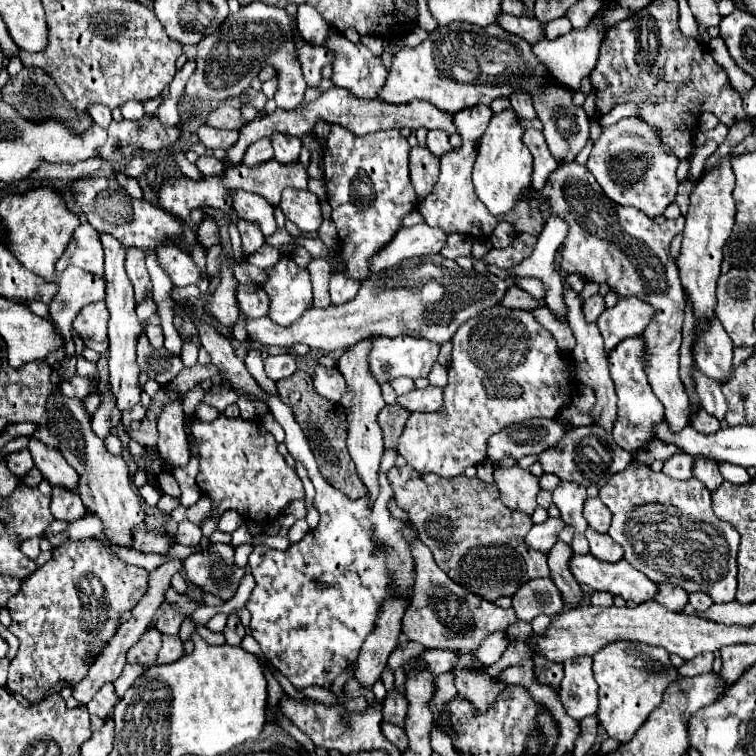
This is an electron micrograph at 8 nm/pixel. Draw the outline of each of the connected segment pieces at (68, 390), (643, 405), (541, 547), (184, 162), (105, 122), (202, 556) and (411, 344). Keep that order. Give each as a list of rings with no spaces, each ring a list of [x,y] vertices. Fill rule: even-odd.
[[[73,376],[61,382],[61,392],[65,396],[71,398],[85,398],[89,392],[93,392],[97,388],[97,380],[89,380],[89,378],[81,378],[81,376]]]
[[[637,336],[637,338],[627,338],[619,346],[615,346],[615,350],[609,354],[609,372],[615,382],[615,392],[619,398],[619,404],[617,404],[619,414],[617,414],[617,422],[613,426],[613,440],[619,446],[623,446],[623,450],[629,450],[629,452],[635,452],[647,440],[651,440],[653,426],[663,420],[663,404],[653,394],[653,390],[645,378],[645,372],[643,372],[643,364],[645,364],[643,352],[645,352],[643,338]]]
[[[549,518],[547,522],[533,526],[529,530],[529,534],[525,536],[525,542],[527,542],[527,546],[547,554],[551,550],[551,546],[557,542],[557,536],[563,530],[563,526],[565,526],[565,522],[561,518]]]
[[[183,152],[177,155],[171,156],[176,164],[180,164],[180,171],[187,177],[198,180],[203,178],[204,175],[198,170],[195,164],[191,163]],[[180,156],[180,157],[179,157]]]
[[[91,104],[87,108],[87,116],[93,118],[93,122],[99,124],[99,126],[109,126],[111,124],[111,110],[103,104]]]
[[[211,544],[207,552],[195,552],[183,560],[185,576],[199,590],[209,592],[223,602],[237,592],[245,570],[235,566],[231,544]]]
[[[375,338],[369,352],[369,370],[377,384],[389,384],[399,376],[423,378],[437,360],[439,344],[423,338]]]

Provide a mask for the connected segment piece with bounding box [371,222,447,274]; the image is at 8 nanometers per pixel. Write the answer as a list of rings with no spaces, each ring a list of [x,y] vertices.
[[[425,222],[411,228],[401,228],[395,234],[395,238],[379,254],[371,258],[371,272],[377,274],[407,258],[423,258],[439,254],[445,242],[447,242],[447,232],[427,226]]]

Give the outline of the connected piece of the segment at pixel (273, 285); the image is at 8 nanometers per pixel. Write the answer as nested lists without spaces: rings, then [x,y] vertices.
[[[283,254],[273,268],[265,270],[265,274],[267,274],[267,282],[261,288],[267,292],[269,302],[271,302],[269,304],[269,318],[279,326],[291,326],[313,304],[309,272],[305,268],[299,268],[289,254]]]

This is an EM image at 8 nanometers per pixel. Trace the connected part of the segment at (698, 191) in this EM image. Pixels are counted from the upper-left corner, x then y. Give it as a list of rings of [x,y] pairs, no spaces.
[[[724,158],[718,167],[711,168],[711,172],[703,174],[701,180],[695,184],[691,190],[691,206],[687,212],[687,224],[683,230],[683,246],[681,254],[677,258],[679,266],[679,276],[683,288],[689,292],[693,308],[695,308],[695,320],[699,322],[705,320],[707,316],[715,316],[715,282],[721,270],[723,262],[723,246],[725,240],[731,234],[731,228],[735,224],[735,201],[733,190],[735,186],[735,176]]]

